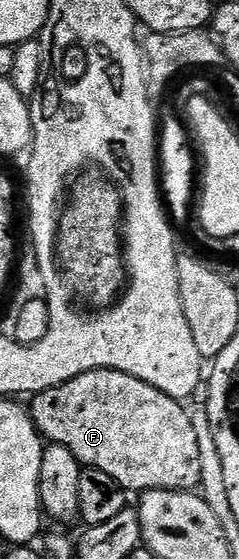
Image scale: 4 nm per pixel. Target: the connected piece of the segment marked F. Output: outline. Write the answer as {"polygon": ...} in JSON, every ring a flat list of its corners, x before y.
{"polygon":[[92,369,86,373,75,375,75,379,71,379,67,383,59,383,59,387,51,387,42,393,32,394,30,401,33,402,28,402,28,411,33,417,35,427,46,442,67,447,71,451,71,455,75,455,75,459,84,468,107,471,107,475,111,475,111,479,115,479,115,483,119,483,130,494,140,495,146,493,149,489,193,491,201,484,202,467,199,464,199,441,195,434,192,414,188,411,188,408,185,409,182,406,184,404,180,400,151,387,151,383,147,383,143,379,135,379,135,375,114,369]]}

